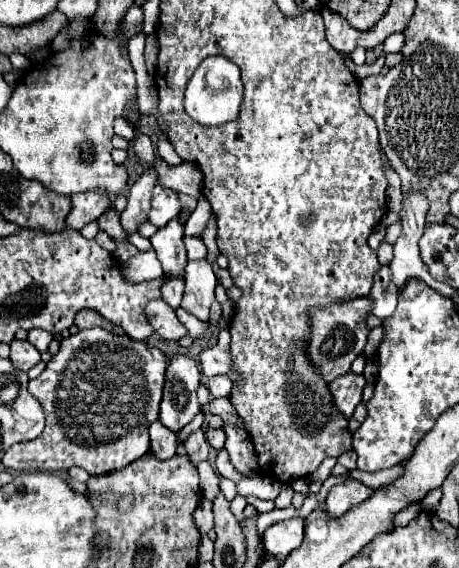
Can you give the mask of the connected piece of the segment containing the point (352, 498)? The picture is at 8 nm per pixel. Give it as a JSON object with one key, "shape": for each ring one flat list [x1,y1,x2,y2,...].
{"shape":[[347,478,345,482,333,486,325,498,327,504,327,514,333,518,339,518,341,514,345,514,351,506,357,506,361,502,365,502,375,490,367,488,365,484,357,482,355,478]]}

